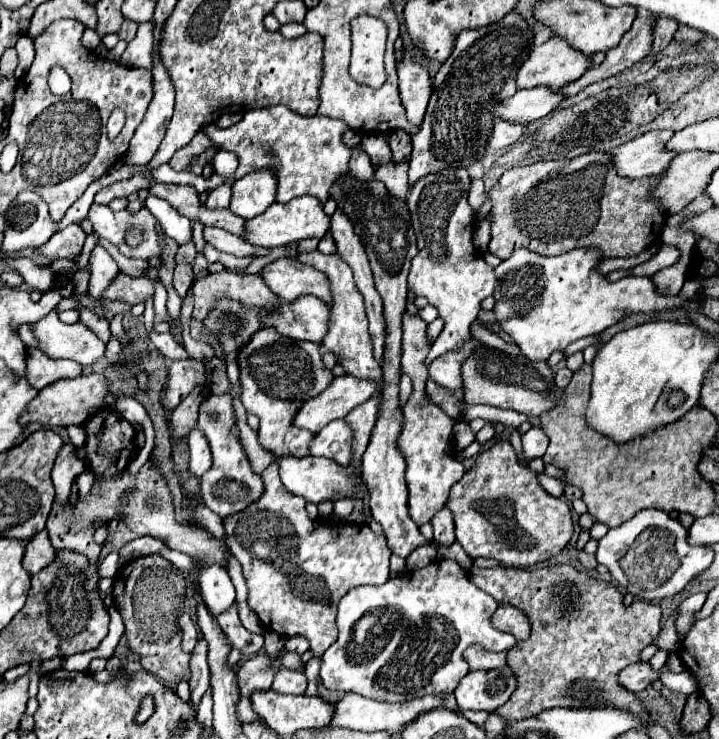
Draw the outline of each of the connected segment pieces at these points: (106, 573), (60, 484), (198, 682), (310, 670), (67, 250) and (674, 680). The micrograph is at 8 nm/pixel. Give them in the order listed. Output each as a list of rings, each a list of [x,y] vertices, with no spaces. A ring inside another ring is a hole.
[[[115,552],[108,554],[98,565],[98,575],[102,578],[114,577],[119,569],[119,555]]]
[[[72,443],[64,445],[54,463],[54,469],[52,469],[52,483],[56,489],[54,501],[58,501],[60,505],[62,505],[62,501],[68,501],[74,477],[86,469],[86,463],[82,459],[78,459],[72,449],[74,449]]]
[[[200,639],[192,651],[190,657],[190,709],[194,709],[194,713],[198,711],[200,699],[204,695],[204,691],[210,685],[210,669],[208,669],[208,661],[206,661],[206,641]]]
[[[313,657],[306,663],[305,675],[308,679],[308,686],[305,695],[312,697],[317,693],[317,688],[320,683],[319,670],[321,666],[321,657]]]
[[[68,225],[66,229],[54,233],[48,243],[40,247],[40,251],[50,259],[74,259],[82,251],[84,239],[86,233],[80,229],[80,225]]]
[[[682,671],[678,675],[674,673],[664,673],[662,677],[662,683],[666,687],[670,687],[672,691],[678,691],[678,693],[684,693],[684,695],[692,695],[694,691],[698,691],[698,683],[696,683],[696,677],[692,677],[690,671]]]

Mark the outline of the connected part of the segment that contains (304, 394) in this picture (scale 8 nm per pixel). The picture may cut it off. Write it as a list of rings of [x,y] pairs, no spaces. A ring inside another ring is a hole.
[[[262,329],[254,333],[252,341],[238,355],[240,367],[240,399],[248,413],[260,417],[258,441],[276,457],[306,457],[310,455],[310,441],[314,433],[294,427],[294,417],[308,399],[318,397],[332,381],[334,375],[322,363],[318,343],[294,341],[282,337],[276,329]]]

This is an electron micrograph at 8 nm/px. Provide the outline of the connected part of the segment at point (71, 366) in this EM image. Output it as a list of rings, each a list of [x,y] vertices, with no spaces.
[[[30,349],[26,357],[28,373],[26,379],[34,389],[44,389],[46,385],[52,385],[52,381],[60,379],[74,379],[82,375],[82,365],[70,359],[52,359],[40,349]]]

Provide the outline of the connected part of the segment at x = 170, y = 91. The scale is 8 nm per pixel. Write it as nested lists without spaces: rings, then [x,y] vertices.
[[[156,25],[156,29],[154,29],[154,53],[152,53],[152,57],[154,57],[154,71],[152,71],[154,99],[144,115],[144,121],[138,125],[138,129],[130,141],[130,149],[124,155],[126,165],[144,165],[154,157],[154,153],[166,133],[170,117],[172,117],[174,87],[170,83],[166,69],[158,61],[160,29],[162,29],[162,25]]]

